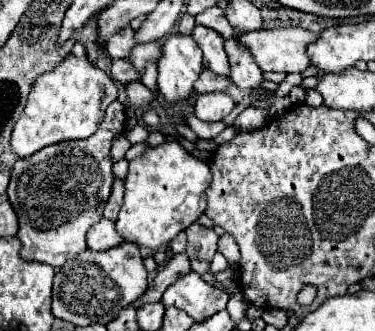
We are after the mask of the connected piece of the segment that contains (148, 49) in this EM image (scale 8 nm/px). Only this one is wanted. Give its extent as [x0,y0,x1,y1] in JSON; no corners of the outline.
[128,40,162,74]

